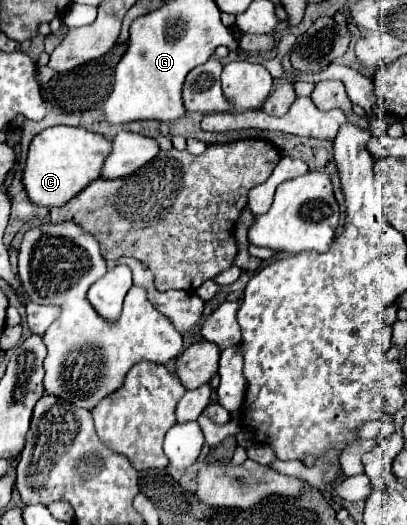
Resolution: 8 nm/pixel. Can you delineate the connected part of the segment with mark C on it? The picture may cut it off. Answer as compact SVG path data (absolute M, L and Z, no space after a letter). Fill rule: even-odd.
M48 127L40 131L28 149L26 165L22 171L22 185L28 199L38 207L62 207L74 195L78 195L90 181L98 179L106 155L112 151L112 143L98 133L90 133L82 127Z

